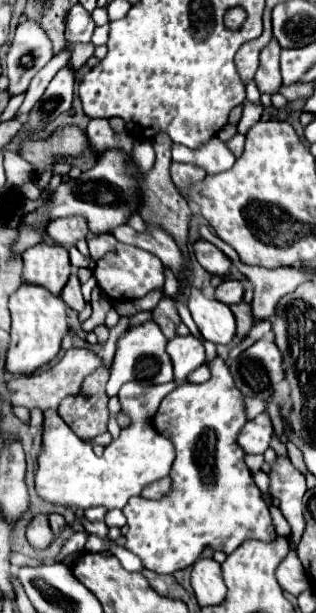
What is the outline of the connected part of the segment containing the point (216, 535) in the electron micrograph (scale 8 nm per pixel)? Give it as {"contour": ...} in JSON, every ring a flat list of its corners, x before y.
{"contour":[[219,355,207,365,211,379,201,385,179,385,163,399,153,419,155,429,169,437,177,451,169,473,173,489,157,501,131,497,123,509,129,525,125,549,135,553,145,569,161,575,191,567,207,547,229,555,249,539,277,539,269,509,237,445,237,433,247,421,243,395]]}

